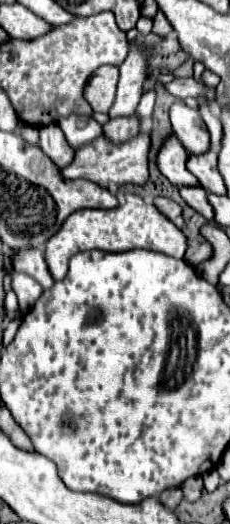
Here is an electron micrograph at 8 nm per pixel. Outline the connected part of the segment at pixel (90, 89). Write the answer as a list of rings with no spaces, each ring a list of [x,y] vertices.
[[[103,65],[95,71],[95,75],[87,81],[85,87],[85,99],[93,107],[93,111],[109,113],[111,103],[115,101],[115,89],[117,89],[119,71],[111,65]]]

